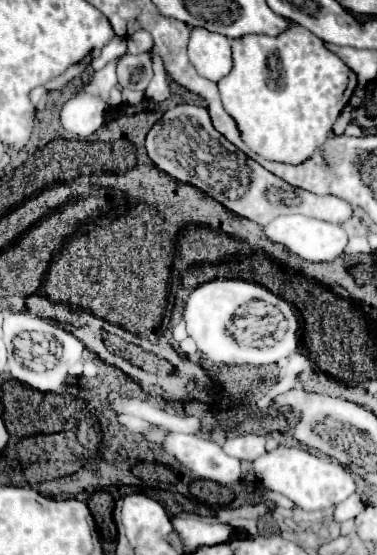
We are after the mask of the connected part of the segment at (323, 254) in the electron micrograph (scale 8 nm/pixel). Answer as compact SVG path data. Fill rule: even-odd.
M300 214L274 218L266 226L266 236L272 242L284 244L290 252L294 252L300 258L310 260L310 262L330 262L330 260L336 260L344 252L344 246L348 242L348 238L346 238L346 234L344 234L344 230L340 226L324 222L324 220L310 218L310 216L300 216Z

